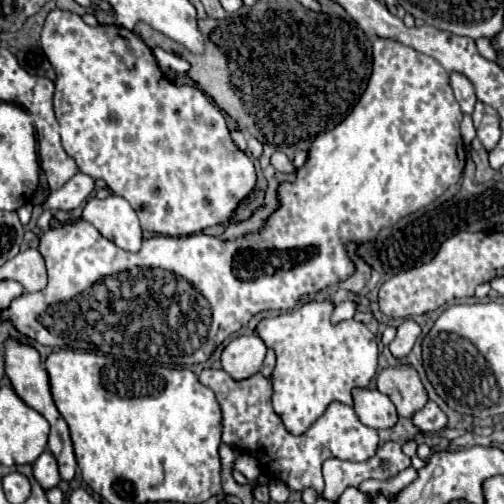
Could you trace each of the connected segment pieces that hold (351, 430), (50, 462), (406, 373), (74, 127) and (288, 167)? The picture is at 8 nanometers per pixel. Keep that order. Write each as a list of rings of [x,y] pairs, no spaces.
[[[202,370],[198,376],[204,386],[216,392],[216,400],[222,410],[222,442],[236,446],[250,456],[254,456],[262,470],[270,476],[288,482],[288,488],[304,490],[314,488],[320,496],[324,490],[324,479],[322,475],[322,464],[326,458],[350,458],[354,462],[364,462],[370,456],[376,454],[378,448],[378,432],[374,428],[364,426],[356,412],[344,404],[330,404],[328,412],[308,428],[304,436],[292,436],[286,432],[284,424],[272,410],[272,382],[266,380],[262,374],[252,376],[252,380],[242,380],[236,384],[224,370]]]
[[[42,452],[38,456],[38,460],[32,464],[34,468],[34,478],[36,482],[44,488],[44,490],[50,490],[54,486],[58,486],[60,482],[60,476],[58,476],[58,464],[56,464],[56,458],[52,456],[52,452]]]
[[[386,368],[378,374],[376,382],[378,390],[390,396],[398,414],[404,418],[410,418],[428,402],[426,390],[414,368]]]
[[[54,8],[48,12],[48,16],[44,20],[44,28],[40,32],[40,44],[42,44],[46,58],[50,60],[52,68],[54,68],[54,72],[56,72],[53,107],[58,126],[60,126],[61,141],[64,142],[66,152],[76,160],[80,172],[84,172],[96,180],[104,180],[114,194],[126,198],[132,204],[134,212],[138,214],[142,230],[150,230],[150,232],[166,234],[166,236],[188,236],[188,234],[202,232],[208,226],[224,224],[228,220],[232,222],[236,206],[240,204],[242,198],[246,198],[252,192],[252,188],[256,184],[256,170],[254,170],[252,160],[242,150],[238,150],[234,146],[234,142],[230,138],[230,130],[226,126],[226,120],[224,120],[220,108],[202,90],[198,90],[196,86],[178,86],[178,84],[170,82],[162,74],[162,70],[158,68],[158,62],[156,62],[152,50],[132,30],[126,30],[116,24],[112,24],[112,26],[98,24],[96,28],[92,28],[78,14],[72,14],[68,10]]]
[[[274,152],[274,154],[272,154],[272,164],[274,164],[274,168],[280,170],[280,172],[294,172],[292,162],[290,162],[290,160],[286,158],[286,154],[282,154],[282,152]]]

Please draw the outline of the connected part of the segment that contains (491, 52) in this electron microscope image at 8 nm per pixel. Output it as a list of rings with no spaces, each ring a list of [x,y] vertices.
[[[480,38],[480,40],[476,40],[476,48],[478,48],[480,56],[484,56],[486,60],[496,62],[496,50],[492,48],[492,44],[490,44],[488,38]]]

